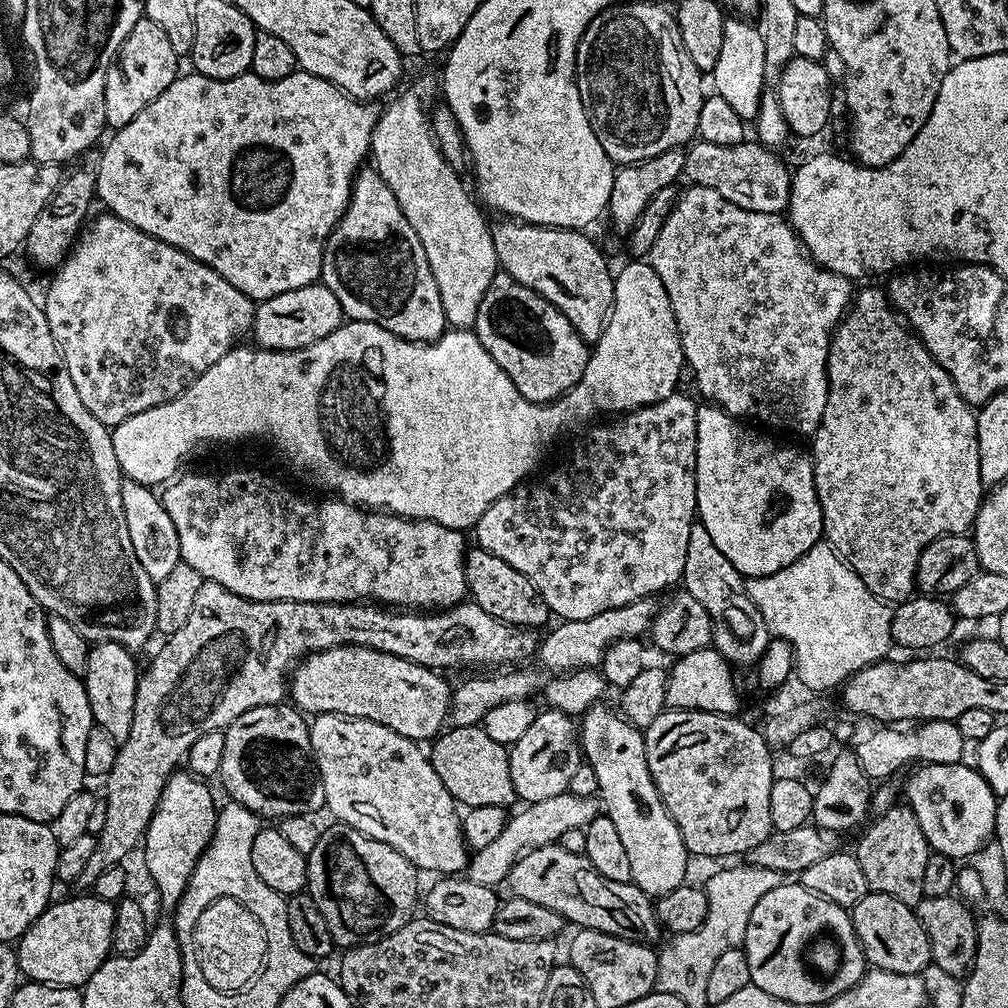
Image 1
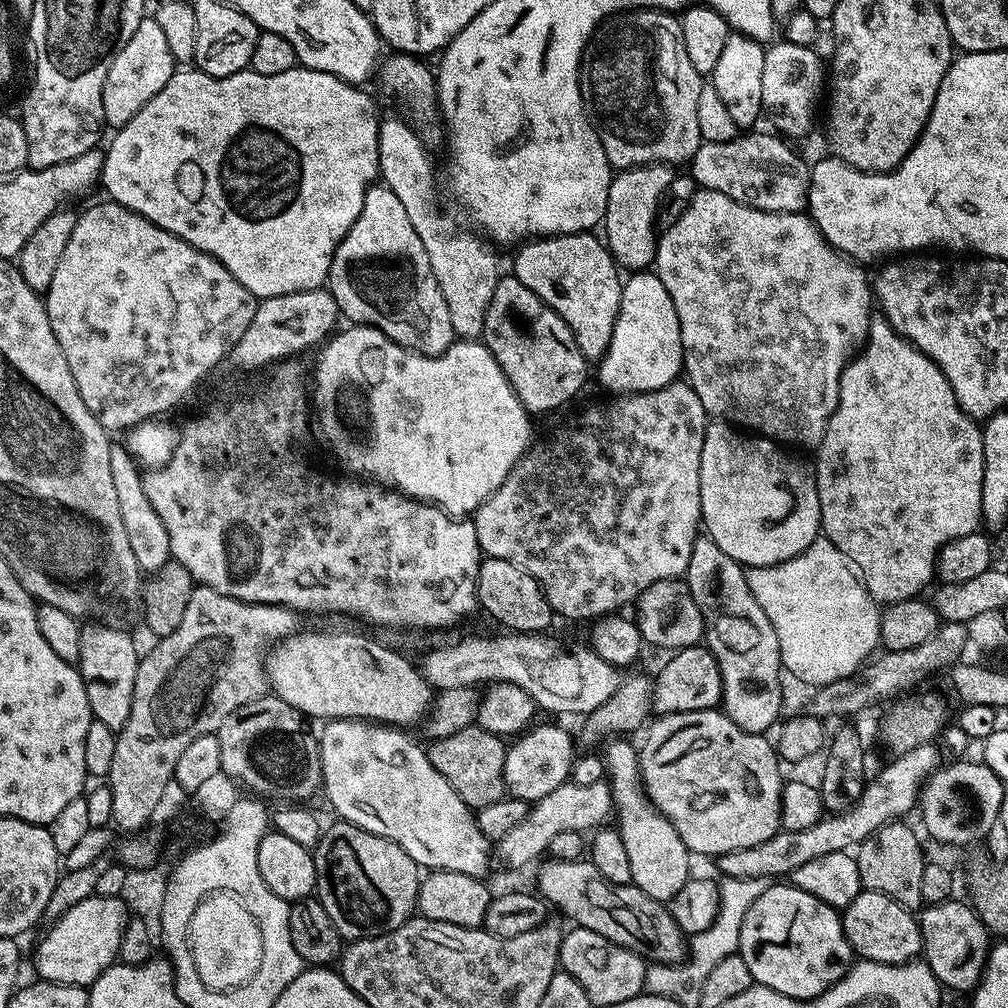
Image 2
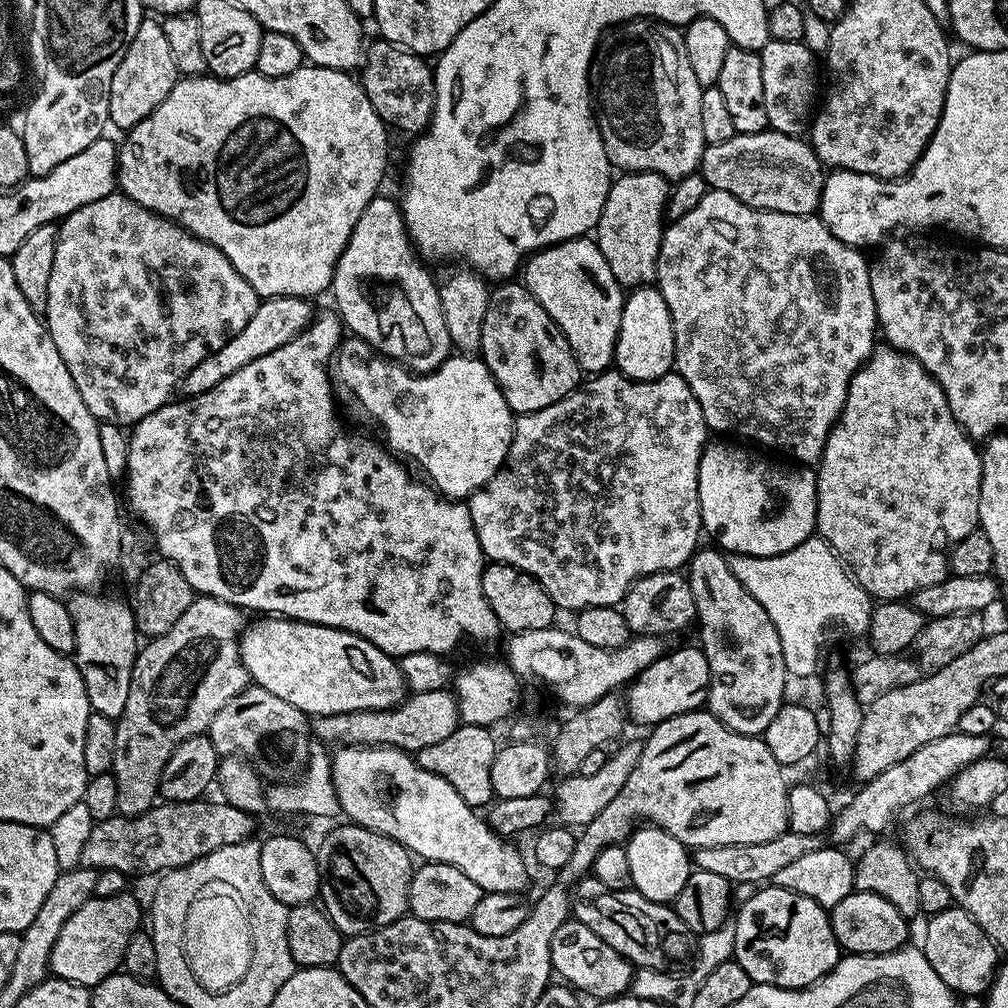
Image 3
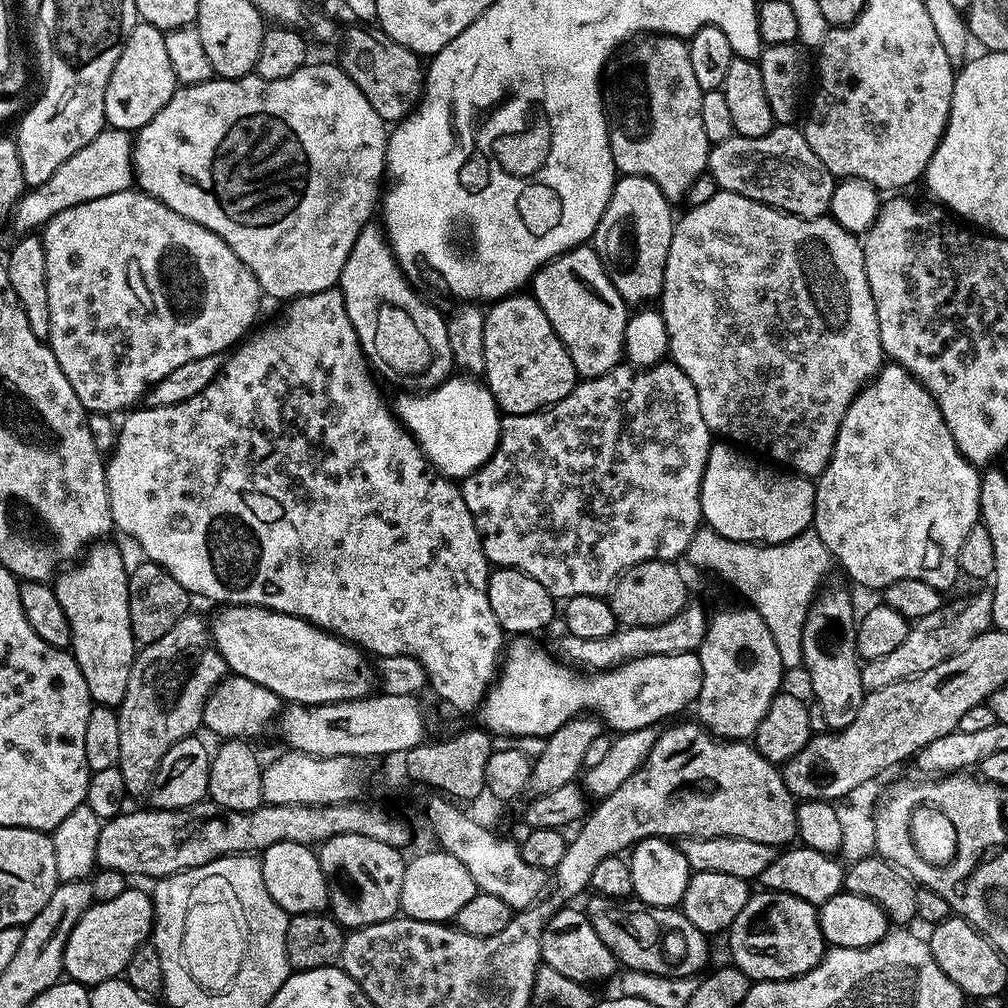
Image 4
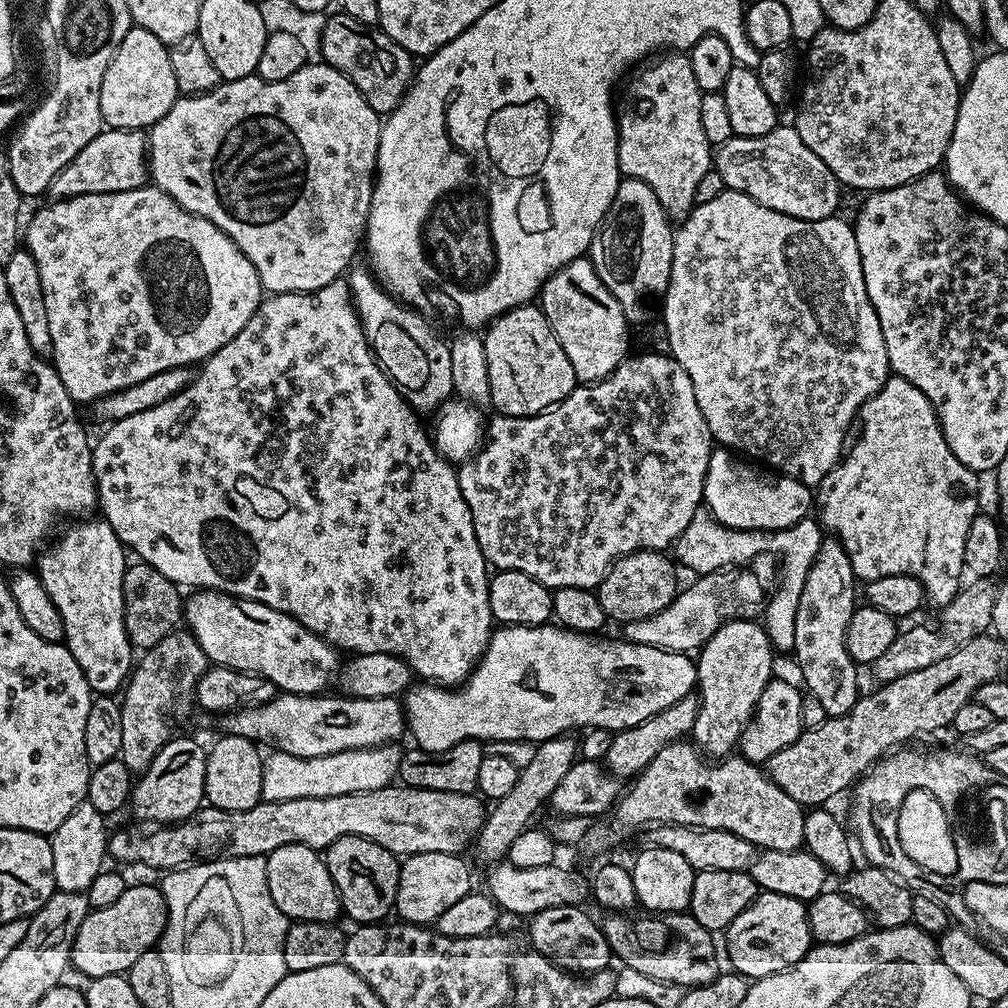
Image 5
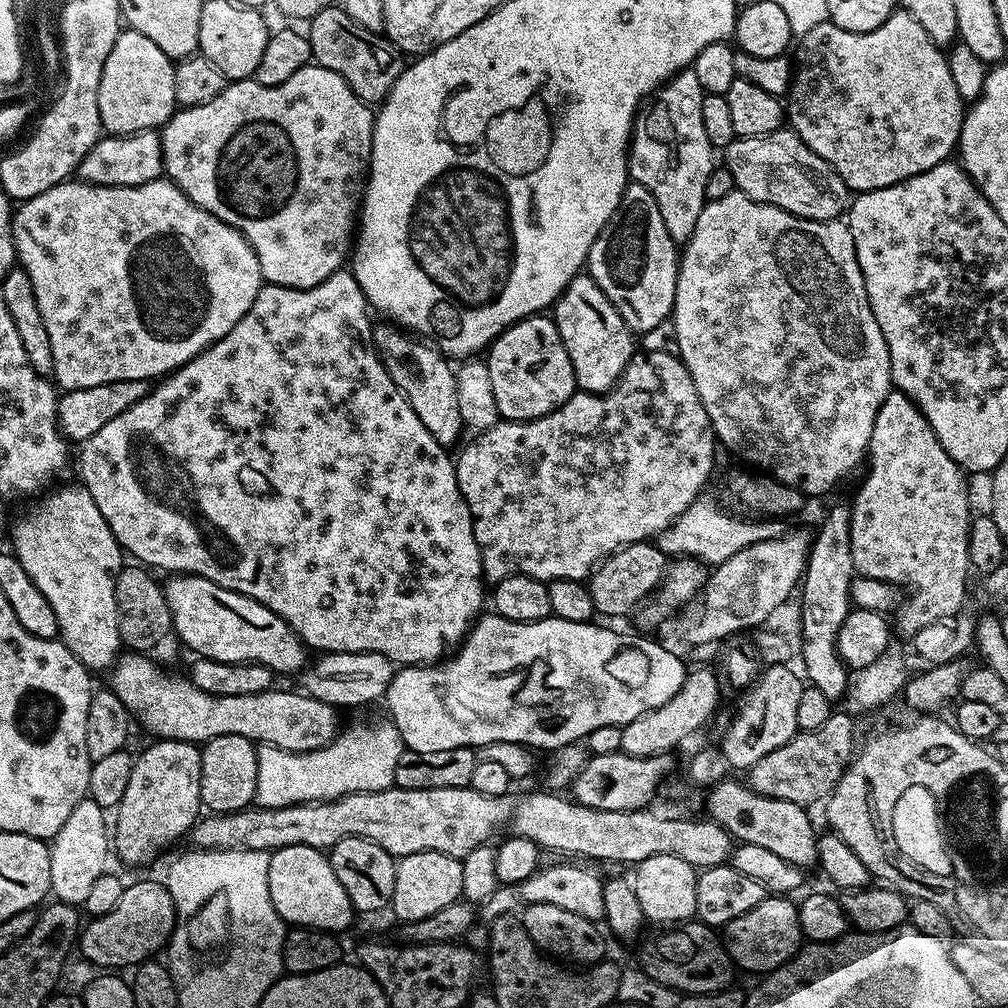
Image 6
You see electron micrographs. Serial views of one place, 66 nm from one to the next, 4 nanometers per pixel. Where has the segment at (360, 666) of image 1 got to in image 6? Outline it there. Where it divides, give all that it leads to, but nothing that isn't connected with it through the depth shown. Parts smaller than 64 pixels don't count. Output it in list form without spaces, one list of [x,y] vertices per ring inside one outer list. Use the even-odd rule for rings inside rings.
[[[176,574],[171,577],[169,584],[163,585],[166,602],[170,606],[172,627],[175,639],[180,639],[190,651],[196,652],[197,657],[218,662],[254,662],[265,664],[273,674],[280,672],[299,673],[305,667],[304,652],[306,645],[296,631],[274,610],[262,606],[249,596],[238,594],[234,590],[226,590],[226,586],[218,586],[218,582],[210,582],[210,578]]]

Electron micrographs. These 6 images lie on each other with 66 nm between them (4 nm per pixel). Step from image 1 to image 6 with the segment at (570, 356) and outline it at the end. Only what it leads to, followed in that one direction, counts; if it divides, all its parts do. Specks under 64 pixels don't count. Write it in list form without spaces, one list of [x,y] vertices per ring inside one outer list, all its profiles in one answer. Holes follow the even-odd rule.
[[[548,314],[527,316],[517,324],[507,325],[491,341],[486,352],[486,363],[490,370],[490,386],[494,386],[494,402],[498,402],[501,417],[506,420],[537,420],[539,416],[563,406],[578,391],[570,354],[566,354],[566,346],[558,334],[555,319]]]

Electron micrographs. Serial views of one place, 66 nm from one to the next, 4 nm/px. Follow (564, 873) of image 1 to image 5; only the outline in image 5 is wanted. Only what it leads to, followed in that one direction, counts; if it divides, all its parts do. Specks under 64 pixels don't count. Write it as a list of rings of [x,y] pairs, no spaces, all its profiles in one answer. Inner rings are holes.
[[[684,912],[640,915],[644,916],[631,920],[633,917],[628,914],[608,914],[602,920],[606,942],[623,967],[638,970],[649,978],[658,978],[658,982],[681,984],[685,990],[714,982],[718,967],[713,933],[707,932],[693,916]]]

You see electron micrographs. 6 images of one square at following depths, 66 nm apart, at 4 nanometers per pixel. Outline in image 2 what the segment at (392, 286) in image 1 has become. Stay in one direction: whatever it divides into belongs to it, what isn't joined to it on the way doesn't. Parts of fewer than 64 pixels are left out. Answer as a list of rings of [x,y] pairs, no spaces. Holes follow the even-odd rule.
[[[383,182],[368,189],[362,212],[334,250],[326,287],[345,321],[377,328],[398,346],[420,356],[442,354],[457,339],[426,246],[410,226],[398,194]]]

